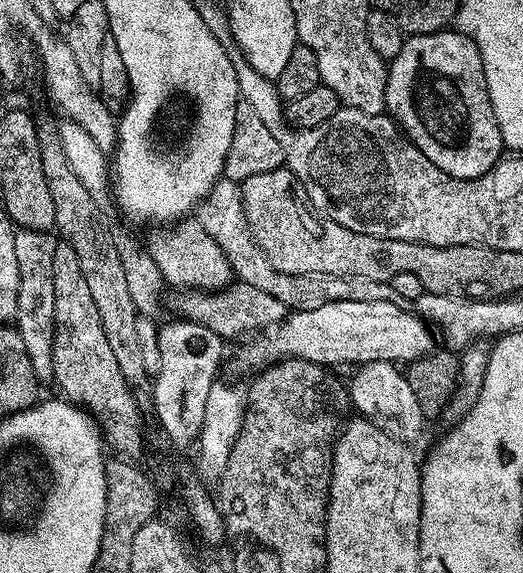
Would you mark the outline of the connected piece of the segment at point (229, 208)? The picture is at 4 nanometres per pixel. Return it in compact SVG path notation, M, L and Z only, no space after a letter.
M220 178L217 181L213 191L202 200L196 211L196 220L202 223L214 241L222 248L223 254L226 255L227 261L231 265L233 274L241 281L250 284L252 287L261 288L267 294L274 295L285 308L292 311L298 310L314 310L317 307L325 306L326 303L332 302L392 302L396 306L407 306L407 301L402 299L398 291L394 290L391 282L376 280L371 278L363 278L362 275L333 275L326 272L310 272L306 275L290 275L286 272L280 272L269 261L260 248L256 246L256 242L252 240L252 234L248 229L248 220L246 219L244 204L241 199L241 189L237 182L228 178Z

